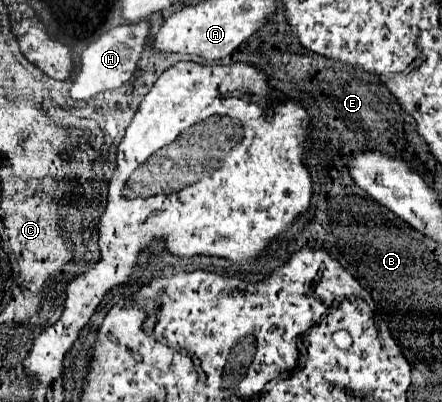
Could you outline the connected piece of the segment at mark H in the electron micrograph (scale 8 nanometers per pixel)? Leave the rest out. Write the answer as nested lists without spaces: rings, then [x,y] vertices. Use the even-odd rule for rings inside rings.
[[[139,21],[135,25],[119,25],[119,27],[103,33],[95,43],[91,43],[81,53],[79,69],[73,77],[69,97],[83,101],[83,99],[93,97],[95,93],[101,93],[101,91],[107,91],[107,89],[117,89],[125,81],[129,81],[133,77],[137,61],[139,61],[139,57],[145,49],[147,31],[149,31],[149,25],[145,21]]]

